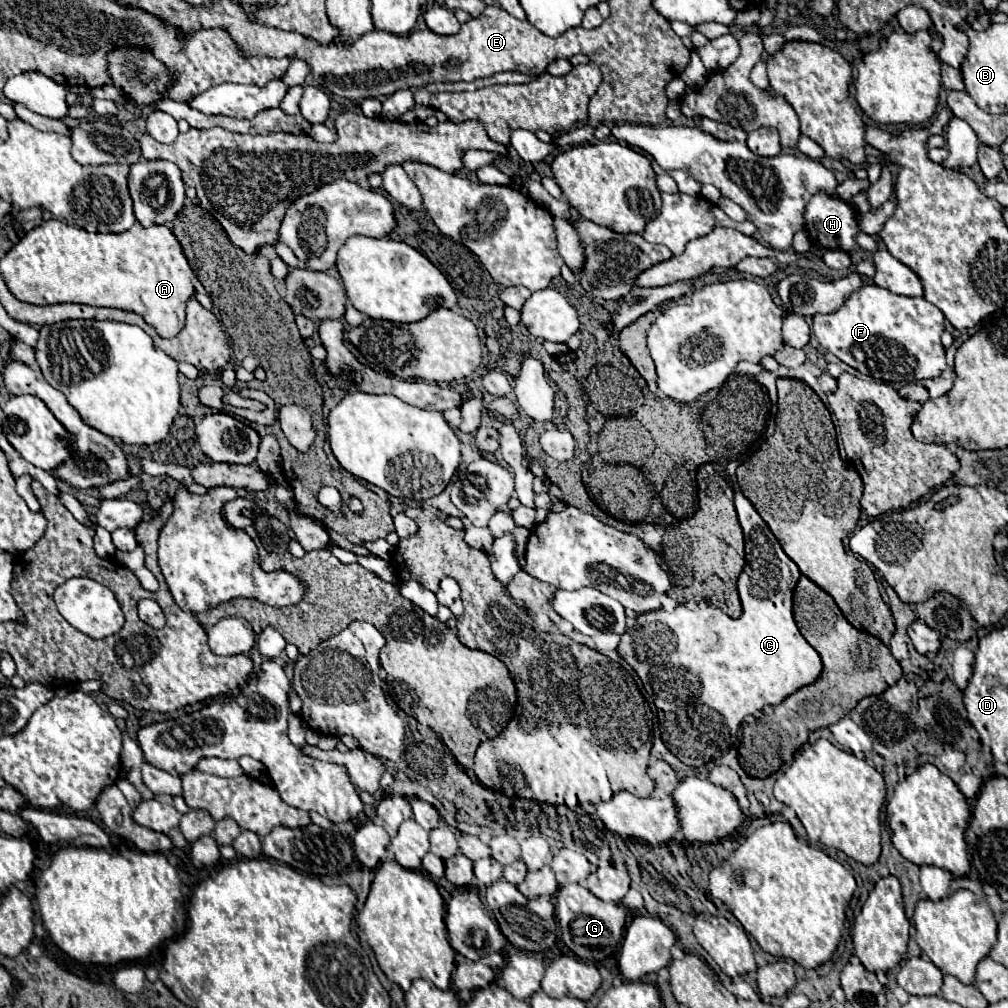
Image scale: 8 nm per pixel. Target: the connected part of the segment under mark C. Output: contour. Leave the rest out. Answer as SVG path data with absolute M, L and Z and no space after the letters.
M735 487L735 509L739 513L739 523L745 535L745 569L739 575L739 597L743 603L743 615L731 619L721 609L707 605L697 609L687 609L677 605L673 613L663 609L637 615L635 625L621 635L617 653L637 671L641 681L649 683L655 693L655 707L659 715L659 731L669 747L669 751L685 765L703 765L699 755L707 759L719 759L737 741L737 731L741 721L761 711L765 705L779 705L797 689L815 683L823 669L819 653L803 641L795 619L793 619L793 589L799 583L799 567L785 555L777 537L771 533L767 523L755 511L751 501Z

